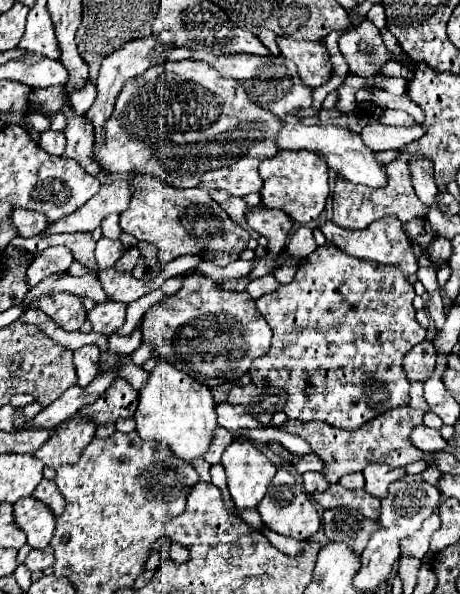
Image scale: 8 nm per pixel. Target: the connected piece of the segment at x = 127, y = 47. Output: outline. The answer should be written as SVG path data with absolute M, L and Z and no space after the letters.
M163 32L159 38L151 36L151 38L143 38L143 40L131 40L127 44L123 44L123 48L115 50L111 56L107 56L103 62L101 62L101 70L99 70L99 80L97 80L97 98L93 102L93 106L87 110L87 118L93 122L95 126L95 138L101 136L101 126L103 122L111 116L113 112L113 106L115 106L115 100L121 92L121 86L125 84L125 80L129 78L135 78L139 74L143 74L149 66L151 66L151 60L149 60L149 50L157 44L163 44L167 48L171 48L171 34L169 32Z

